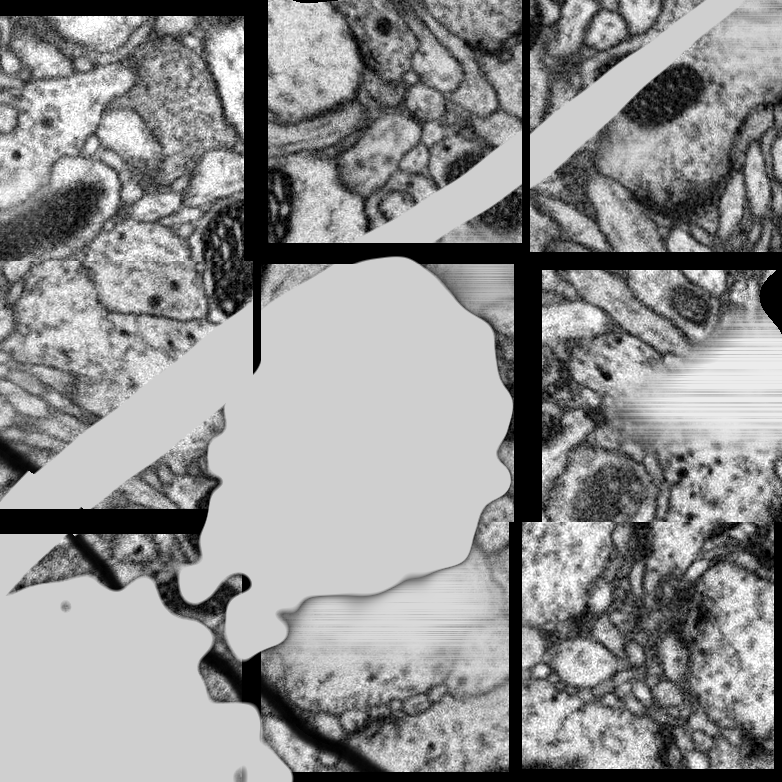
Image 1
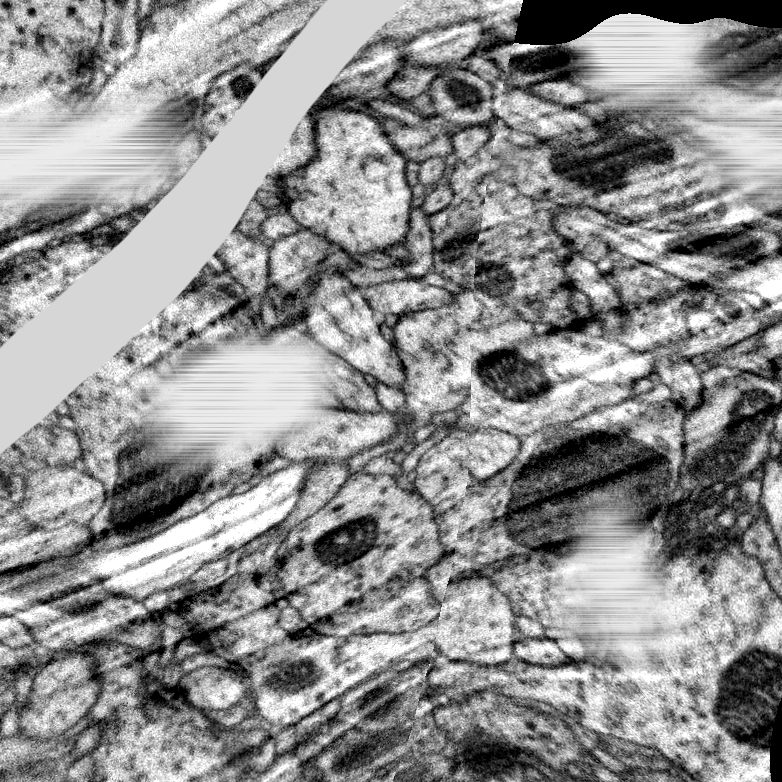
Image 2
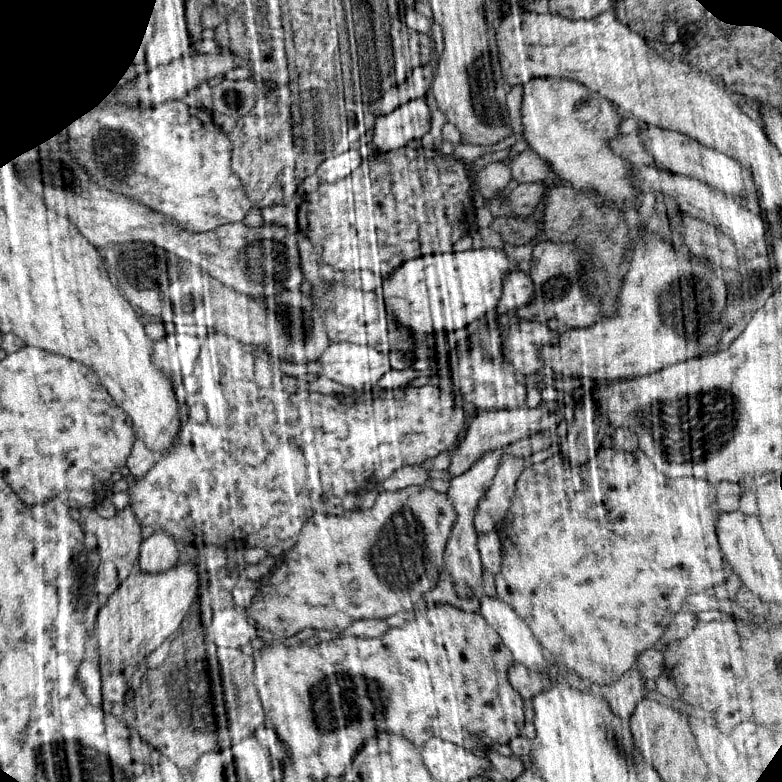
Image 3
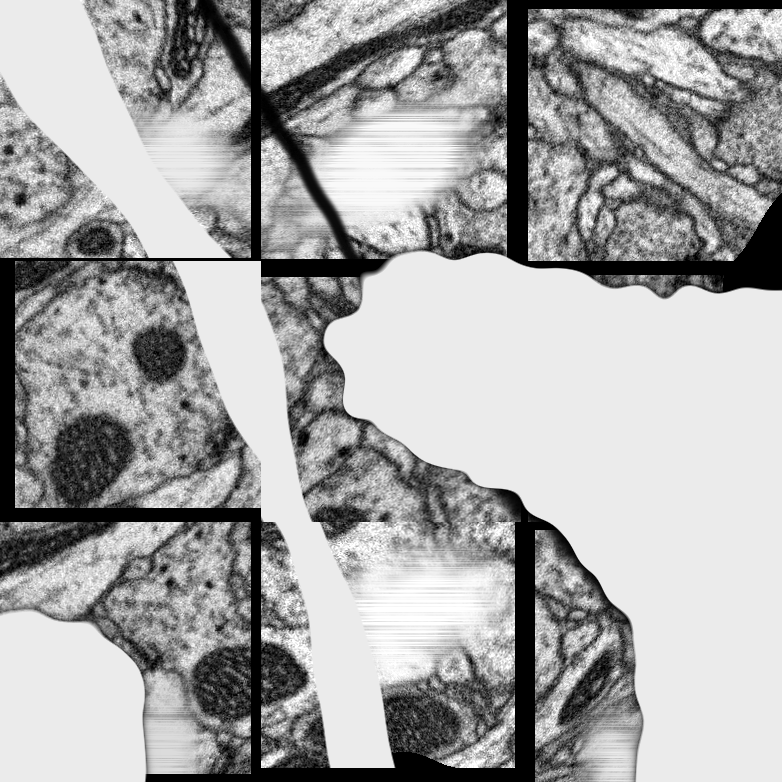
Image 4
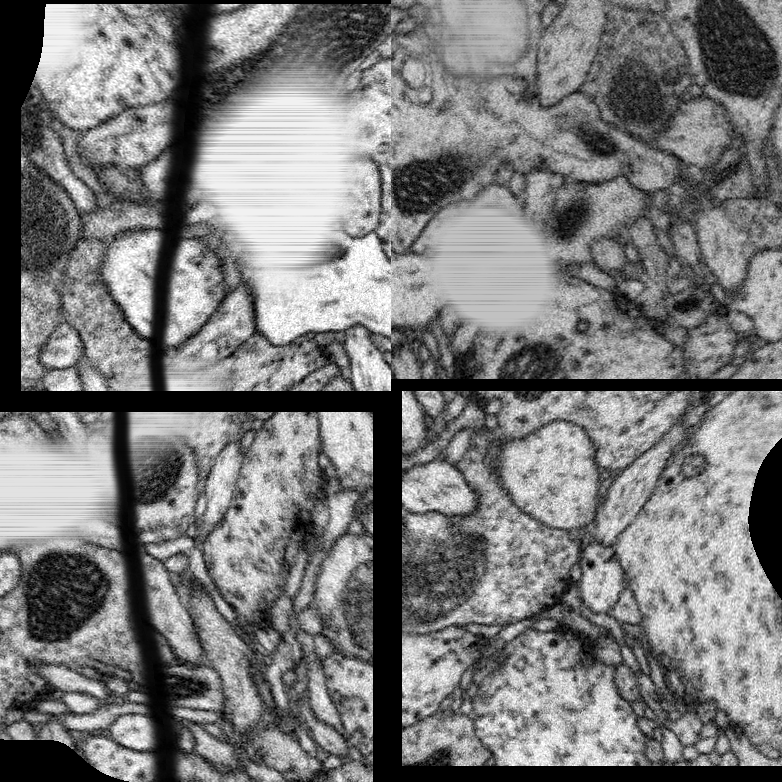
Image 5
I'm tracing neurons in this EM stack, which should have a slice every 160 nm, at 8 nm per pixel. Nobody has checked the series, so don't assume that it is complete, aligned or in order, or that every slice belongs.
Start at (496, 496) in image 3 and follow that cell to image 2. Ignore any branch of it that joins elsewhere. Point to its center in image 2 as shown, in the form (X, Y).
(247, 259)

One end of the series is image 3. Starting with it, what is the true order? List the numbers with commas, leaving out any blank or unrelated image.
3, 4, 2, 5, 1

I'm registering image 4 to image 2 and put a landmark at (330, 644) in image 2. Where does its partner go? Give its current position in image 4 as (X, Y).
(294, 644)

